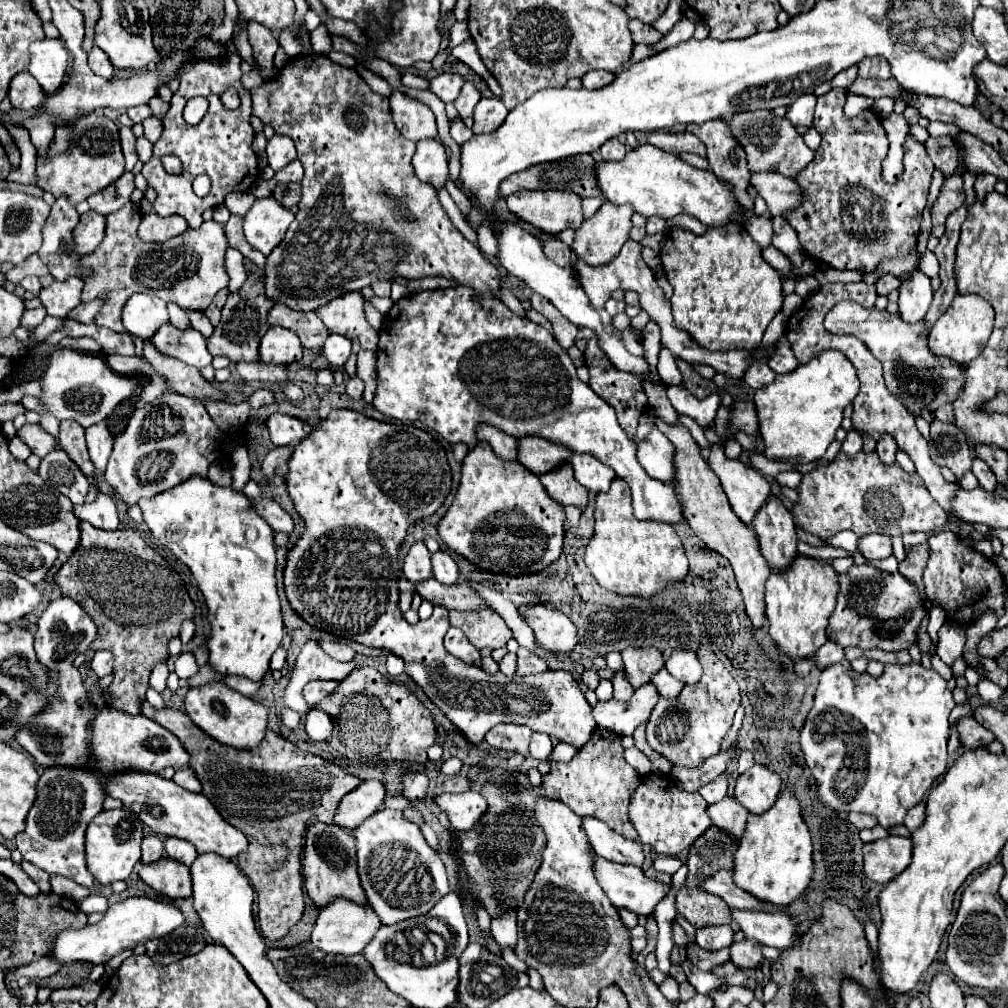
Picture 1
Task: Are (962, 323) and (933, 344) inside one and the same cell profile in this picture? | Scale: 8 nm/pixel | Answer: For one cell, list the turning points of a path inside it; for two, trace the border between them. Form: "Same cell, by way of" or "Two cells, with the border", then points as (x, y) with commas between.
Same cell, by way of (934, 345)

